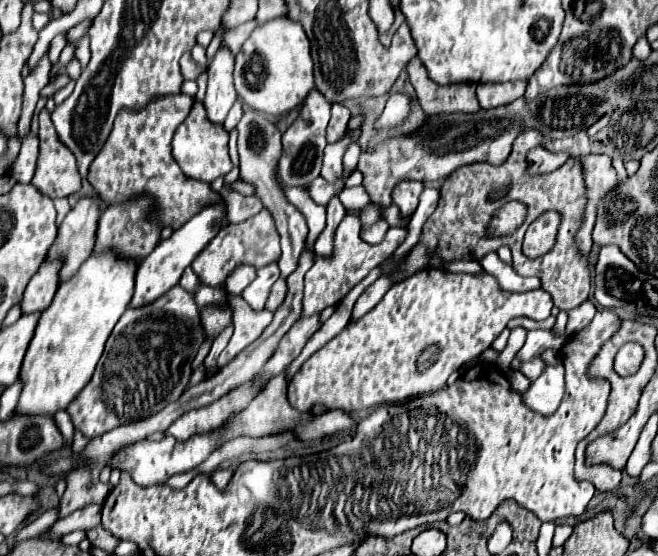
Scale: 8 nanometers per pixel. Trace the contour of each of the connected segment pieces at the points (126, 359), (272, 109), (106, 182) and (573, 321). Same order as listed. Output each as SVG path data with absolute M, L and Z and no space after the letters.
M180 285L150 305L140 309L128 307L106 341L94 377L66 409L76 431L94 439L122 423L144 419L160 411L166 403L176 401L190 379L192 359L204 339L194 295L180 289Z
M276 17L256 27L236 55L234 85L238 97L256 111L282 115L298 107L314 87L310 41L302 25L288 17Z
M178 93L154 97L142 109L122 109L116 115L112 133L98 157L92 161L88 173L90 185L108 205L120 205L124 201L148 195L154 199L152 207L148 209L150 221L162 227L178 229L188 219L198 215L198 211L222 201L222 195L212 191L208 183L186 177L172 157L172 135L190 113L190 107L192 97Z
M588 299L588 301L584 301L578 309L574 307L574 309L570 309L568 311L568 325L566 325L566 333L568 335L574 335L578 329L582 329L582 327L586 327L590 321L592 321L592 317L596 315L596 305Z

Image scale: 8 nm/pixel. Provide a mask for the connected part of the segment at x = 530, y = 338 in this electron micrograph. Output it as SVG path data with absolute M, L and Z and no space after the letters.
M528 331L526 343L516 353L516 359L520 363L526 363L526 361L534 359L536 355L540 355L546 347L554 347L558 351L564 345L564 341L566 341L566 335L564 337L558 337L552 331Z

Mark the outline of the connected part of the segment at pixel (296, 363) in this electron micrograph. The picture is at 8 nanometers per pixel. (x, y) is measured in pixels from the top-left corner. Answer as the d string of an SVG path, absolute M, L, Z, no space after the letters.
M372 269L340 303L338 303L338 307L334 309L334 313L332 313L332 317L318 329L318 333L306 343L306 347L302 349L302 353L300 353L300 357L295 359L289 366L288 373L286 375L286 381L289 385L292 377L299 371L300 367L303 363L316 351L316 349L320 349L326 341L330 341L334 335L338 335L344 327L346 327L346 323L350 321L350 315L352 315L352 307L354 307L354 303L356 303L356 299L360 297L360 293L368 287L368 285L372 285L374 281L378 279L378 269Z

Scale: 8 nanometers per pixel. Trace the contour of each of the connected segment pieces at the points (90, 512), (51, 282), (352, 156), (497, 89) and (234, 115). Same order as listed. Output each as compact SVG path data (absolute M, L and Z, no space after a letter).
M90 505L90 507L78 509L78 511L74 511L76 515L72 513L68 517L64 517L64 519L58 519L40 537L43 539L60 539L60 535L70 533L70 531L78 531L78 529L88 531L88 529L92 529L92 527L96 527L100 523L100 511L102 511L102 505Z
M44 261L38 273L30 279L24 297L22 297L22 315L30 315L36 311L44 311L56 289L58 289L58 271L60 271L60 261Z
M354 143L354 147L350 147L350 151L346 151L344 155L344 169L352 171L358 165L358 157L360 157L360 147Z
M508 81L508 83L480 83L476 89L478 101L484 109L512 103L522 97L526 91L526 81Z
M238 99L236 103L234 103L234 109L228 113L226 117L226 121L224 121L224 125L226 125L226 129L228 131L232 131L236 125L238 125L238 121L240 121L240 117L242 117L242 101Z

